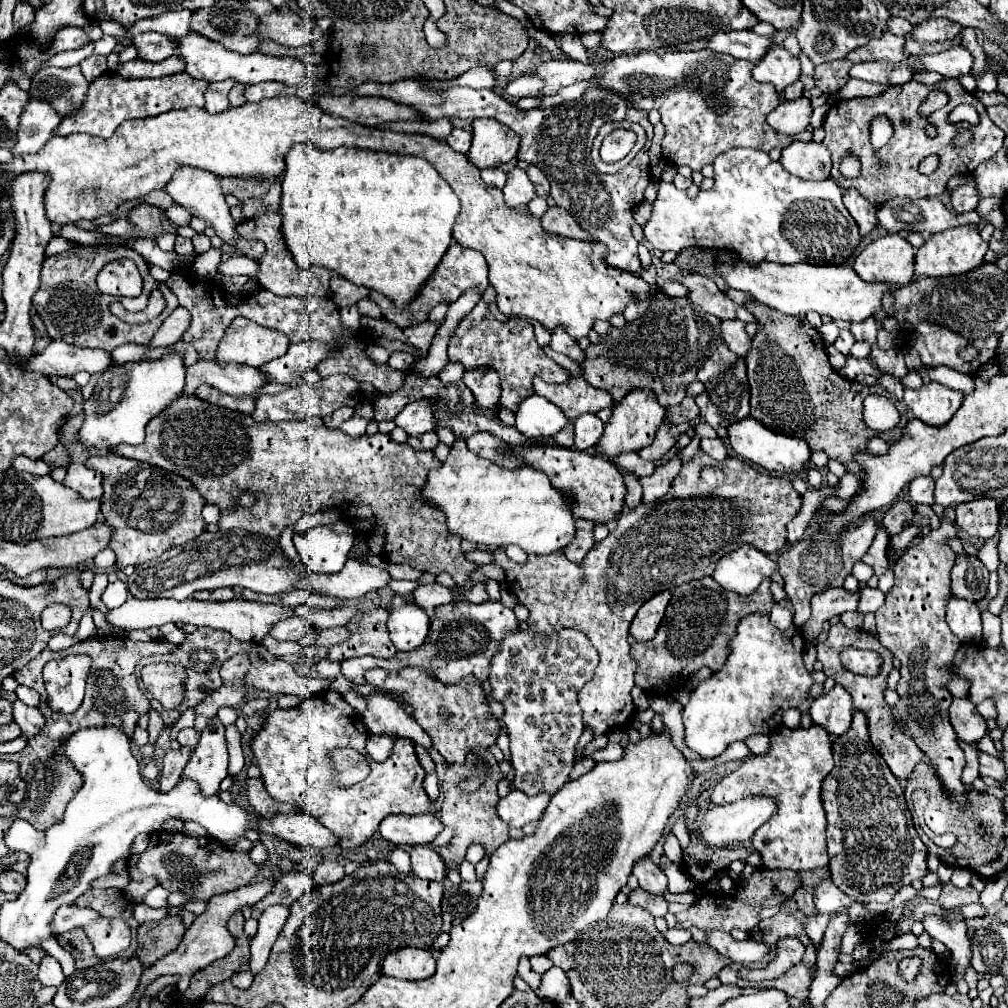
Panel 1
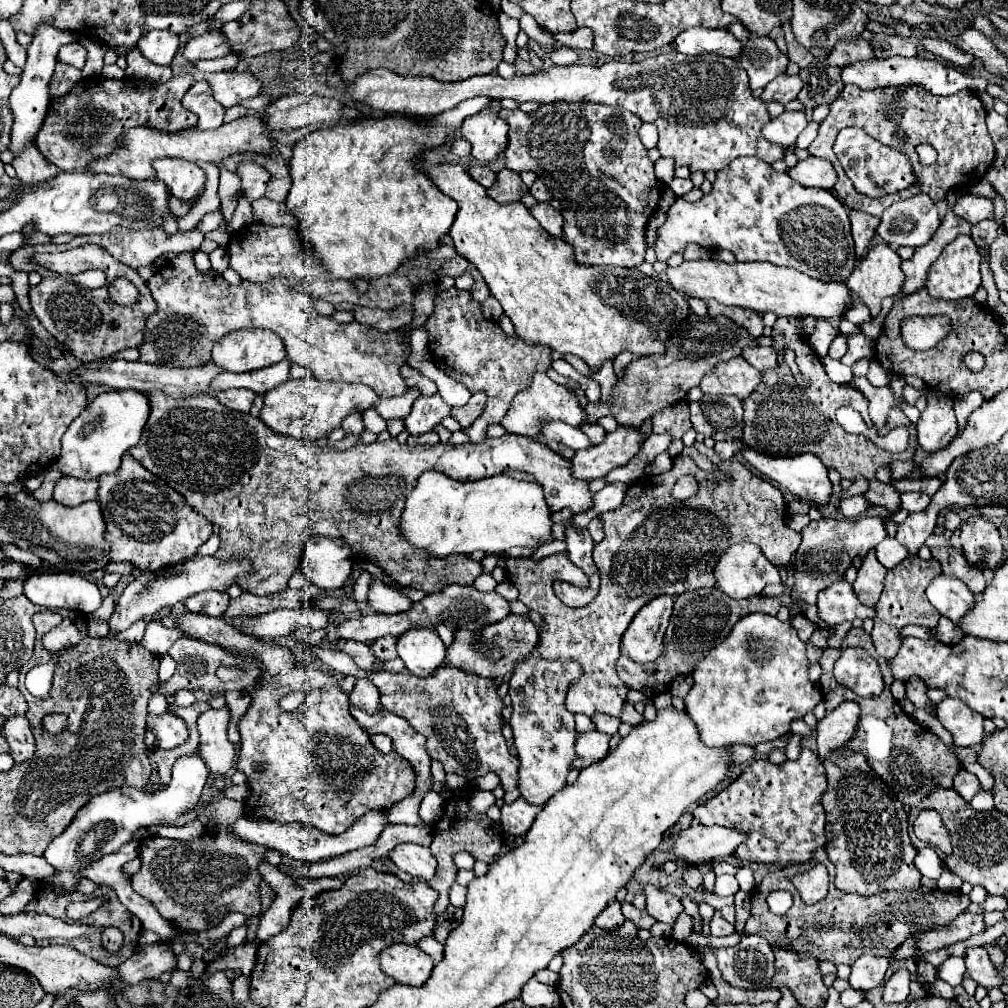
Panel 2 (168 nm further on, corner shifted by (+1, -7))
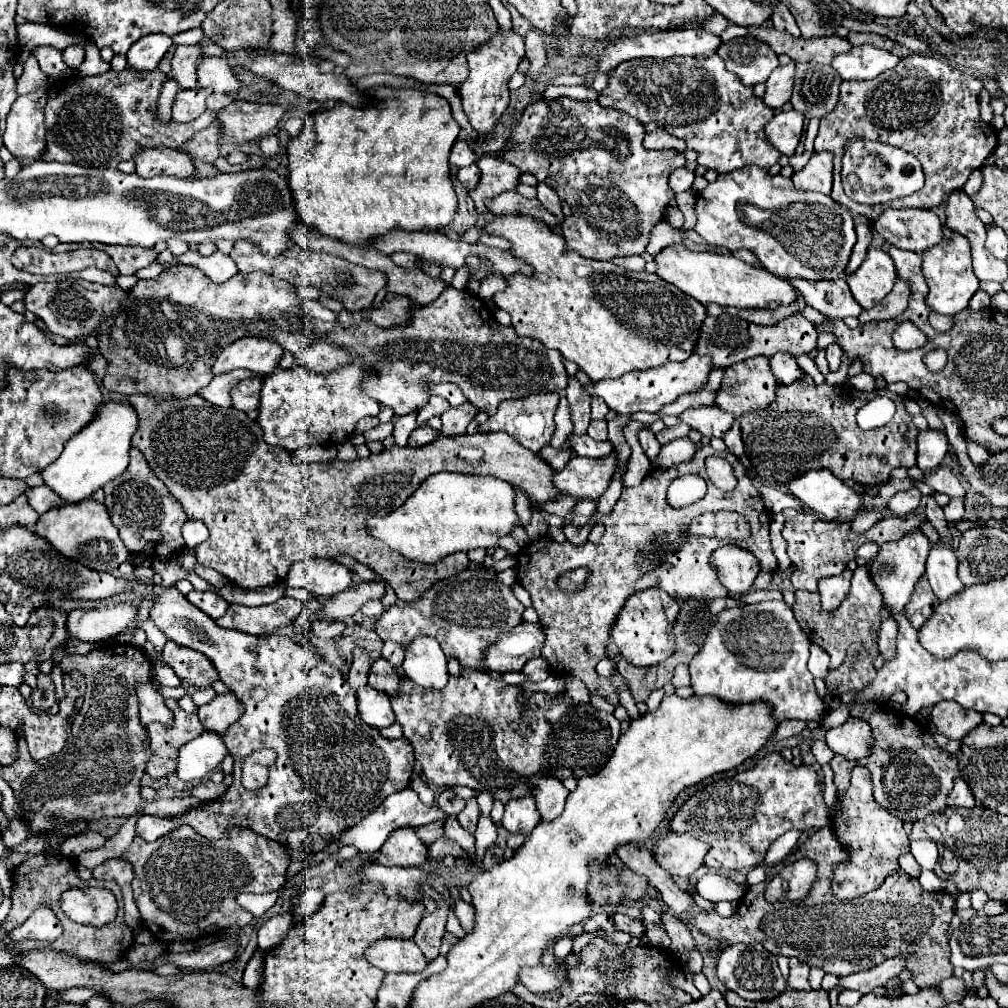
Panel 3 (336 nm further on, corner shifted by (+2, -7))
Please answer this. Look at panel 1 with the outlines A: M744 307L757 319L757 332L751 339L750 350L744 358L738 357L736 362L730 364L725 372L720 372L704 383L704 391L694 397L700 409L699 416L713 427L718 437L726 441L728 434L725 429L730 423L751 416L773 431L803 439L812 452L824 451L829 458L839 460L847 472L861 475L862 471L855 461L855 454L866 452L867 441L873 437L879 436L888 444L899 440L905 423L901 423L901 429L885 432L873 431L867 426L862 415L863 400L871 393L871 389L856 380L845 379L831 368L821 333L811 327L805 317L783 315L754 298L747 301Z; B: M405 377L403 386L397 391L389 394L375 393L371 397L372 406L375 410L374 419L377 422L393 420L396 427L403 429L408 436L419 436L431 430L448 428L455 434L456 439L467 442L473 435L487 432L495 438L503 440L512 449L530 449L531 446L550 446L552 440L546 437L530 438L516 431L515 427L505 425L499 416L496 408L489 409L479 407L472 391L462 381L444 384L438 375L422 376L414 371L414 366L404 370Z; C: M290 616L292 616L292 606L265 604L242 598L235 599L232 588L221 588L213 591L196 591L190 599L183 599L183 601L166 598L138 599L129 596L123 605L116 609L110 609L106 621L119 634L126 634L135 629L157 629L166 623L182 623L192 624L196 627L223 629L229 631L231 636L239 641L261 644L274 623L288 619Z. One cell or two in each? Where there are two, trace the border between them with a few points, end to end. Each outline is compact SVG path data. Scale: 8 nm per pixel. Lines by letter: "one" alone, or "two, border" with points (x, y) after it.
A: two, border (744, 358), (750, 388), (750, 415)
B: two, border (391, 419), (409, 402), (425, 399), (431, 405), (434, 429)
C: two, border (191, 596), (196, 600), (226, 600), (233, 598)

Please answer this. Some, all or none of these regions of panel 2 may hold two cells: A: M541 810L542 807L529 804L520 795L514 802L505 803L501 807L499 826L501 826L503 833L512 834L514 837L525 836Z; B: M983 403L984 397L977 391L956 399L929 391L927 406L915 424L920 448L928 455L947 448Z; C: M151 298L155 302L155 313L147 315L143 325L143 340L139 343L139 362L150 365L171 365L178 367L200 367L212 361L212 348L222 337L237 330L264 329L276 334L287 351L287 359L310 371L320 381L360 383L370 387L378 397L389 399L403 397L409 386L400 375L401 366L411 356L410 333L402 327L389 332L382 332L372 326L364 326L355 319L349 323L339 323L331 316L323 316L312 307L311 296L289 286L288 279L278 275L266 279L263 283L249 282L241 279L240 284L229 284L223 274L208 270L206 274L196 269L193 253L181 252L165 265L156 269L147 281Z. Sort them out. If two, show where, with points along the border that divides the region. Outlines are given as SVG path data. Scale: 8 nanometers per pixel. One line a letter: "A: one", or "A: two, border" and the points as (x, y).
A: one
B: two, border (954, 399), (952, 406), (959, 430)
C: one

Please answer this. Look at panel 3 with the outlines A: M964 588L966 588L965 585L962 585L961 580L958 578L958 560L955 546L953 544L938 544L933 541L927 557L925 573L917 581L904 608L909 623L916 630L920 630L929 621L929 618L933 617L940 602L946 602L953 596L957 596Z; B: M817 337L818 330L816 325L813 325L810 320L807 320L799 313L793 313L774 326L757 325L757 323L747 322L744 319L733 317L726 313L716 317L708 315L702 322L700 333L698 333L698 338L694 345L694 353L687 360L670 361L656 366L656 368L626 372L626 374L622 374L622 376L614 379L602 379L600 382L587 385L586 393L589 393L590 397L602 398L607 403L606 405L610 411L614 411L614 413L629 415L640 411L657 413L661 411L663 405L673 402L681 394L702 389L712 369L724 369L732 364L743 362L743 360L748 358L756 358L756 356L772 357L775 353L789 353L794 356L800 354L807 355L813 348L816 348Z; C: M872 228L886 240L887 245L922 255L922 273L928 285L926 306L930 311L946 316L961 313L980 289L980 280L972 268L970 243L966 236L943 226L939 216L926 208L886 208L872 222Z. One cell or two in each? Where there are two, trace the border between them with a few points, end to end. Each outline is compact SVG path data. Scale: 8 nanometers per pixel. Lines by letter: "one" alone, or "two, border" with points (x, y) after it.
A: two, border (925, 573), (932, 593), (940, 601)
B: two, border (693, 353), (697, 355), (705, 354), (710, 359), (712, 368)
C: two, border (944, 226), (940, 241), (928, 247), (921, 254)

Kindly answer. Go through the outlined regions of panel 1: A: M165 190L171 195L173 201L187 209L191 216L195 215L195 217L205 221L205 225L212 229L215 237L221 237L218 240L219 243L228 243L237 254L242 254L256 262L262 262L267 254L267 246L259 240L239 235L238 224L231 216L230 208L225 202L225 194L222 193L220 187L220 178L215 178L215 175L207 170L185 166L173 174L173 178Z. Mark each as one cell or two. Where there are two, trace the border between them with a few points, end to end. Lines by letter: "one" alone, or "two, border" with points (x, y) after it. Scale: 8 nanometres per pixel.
A: one

